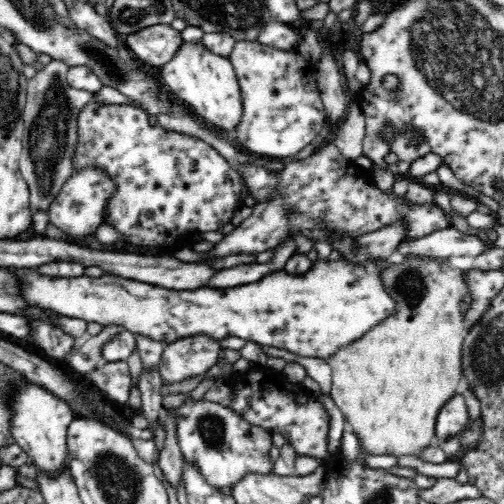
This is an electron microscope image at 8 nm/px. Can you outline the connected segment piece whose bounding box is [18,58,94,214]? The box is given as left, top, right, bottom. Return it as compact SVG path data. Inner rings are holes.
M52 60L27 82L27 101L22 113L24 121L21 144L23 149L18 166L27 183L32 213L48 212L63 185L70 179L73 156L78 142L78 115L92 102L94 93L73 89L66 81L69 66L61 60Z

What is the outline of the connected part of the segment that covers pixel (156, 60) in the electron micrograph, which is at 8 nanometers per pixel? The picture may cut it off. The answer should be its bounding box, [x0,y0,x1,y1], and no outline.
[123,24,184,67]

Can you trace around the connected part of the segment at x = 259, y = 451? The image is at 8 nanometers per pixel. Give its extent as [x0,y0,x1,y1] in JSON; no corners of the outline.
[175,397,274,488]

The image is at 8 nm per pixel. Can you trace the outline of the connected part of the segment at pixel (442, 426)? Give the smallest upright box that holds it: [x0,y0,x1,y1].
[435,393,469,439]

